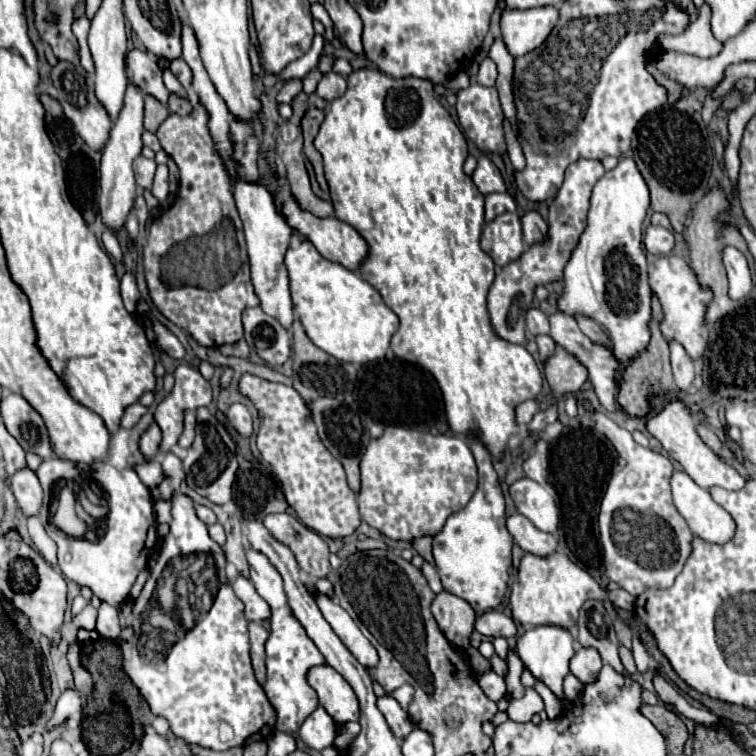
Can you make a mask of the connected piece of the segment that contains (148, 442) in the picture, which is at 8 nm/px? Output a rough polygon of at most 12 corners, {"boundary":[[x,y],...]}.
{"boundary":[[152,424],[140,438],[144,458],[158,452],[160,428]]}

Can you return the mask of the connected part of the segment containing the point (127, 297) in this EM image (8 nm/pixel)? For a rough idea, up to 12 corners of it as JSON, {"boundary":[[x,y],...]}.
{"boundary":[[124,274],[120,280],[126,310],[136,312],[140,298],[134,274]]}

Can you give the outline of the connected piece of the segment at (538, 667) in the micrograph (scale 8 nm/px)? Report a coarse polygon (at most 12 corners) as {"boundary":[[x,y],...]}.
{"boundary":[[534,626],[518,638],[524,666],[566,706],[572,632]]}

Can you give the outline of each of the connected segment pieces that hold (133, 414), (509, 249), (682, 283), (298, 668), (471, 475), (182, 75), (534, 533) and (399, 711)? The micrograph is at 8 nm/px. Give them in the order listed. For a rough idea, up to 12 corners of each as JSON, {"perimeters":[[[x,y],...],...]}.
{"perimeters":[[[140,402],[128,406],[122,416],[122,428],[132,426],[148,408]],[[516,212],[496,216],[482,230],[482,250],[496,266],[524,252]],[[658,256],[648,268],[664,310],[662,332],[690,358],[708,338],[712,294],[686,260]],[[244,548],[270,604],[264,684],[276,728],[296,734],[318,708],[310,666],[324,658],[290,614],[280,574]],[[388,426],[360,460],[362,520],[440,534],[478,486],[460,436]],[[182,58],[170,62],[172,74],[184,88],[192,84],[192,70]],[[512,514],[506,528],[530,554],[546,556],[558,538],[540,532],[526,516]],[[384,694],[376,706],[390,730],[404,740],[414,728],[404,708]]]}

